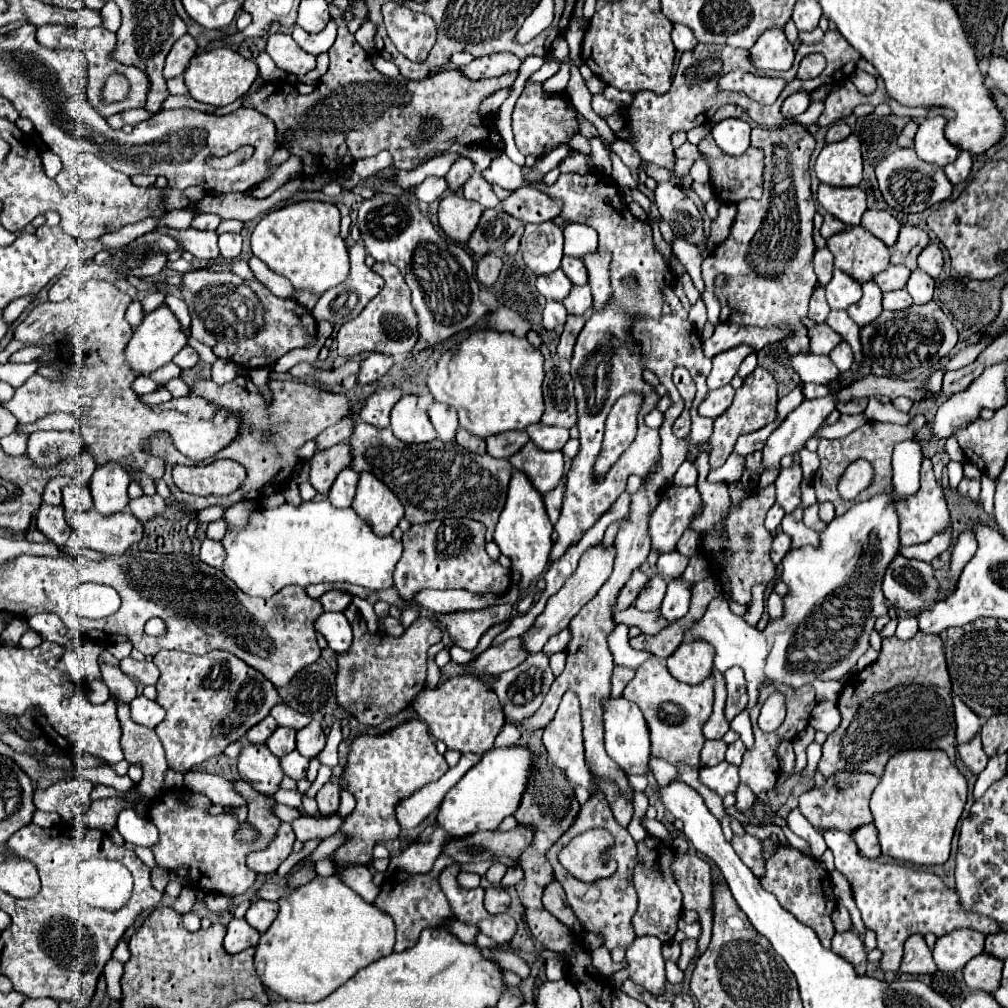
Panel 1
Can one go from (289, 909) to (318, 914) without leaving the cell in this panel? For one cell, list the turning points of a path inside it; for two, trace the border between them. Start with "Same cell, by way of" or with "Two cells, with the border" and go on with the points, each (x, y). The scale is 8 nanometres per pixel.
Same cell, by way of (285, 921)

